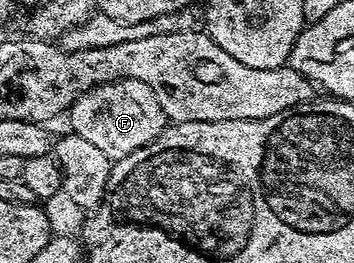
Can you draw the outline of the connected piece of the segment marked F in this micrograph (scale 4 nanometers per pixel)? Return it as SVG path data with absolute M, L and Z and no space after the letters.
M130 78L108 82L83 92L83 96L76 98L69 107L68 118L68 129L95 144L110 160L131 156L131 152L151 144L167 125L163 108L159 100L155 100L155 92L151 92L147 84L139 84L139 80Z

